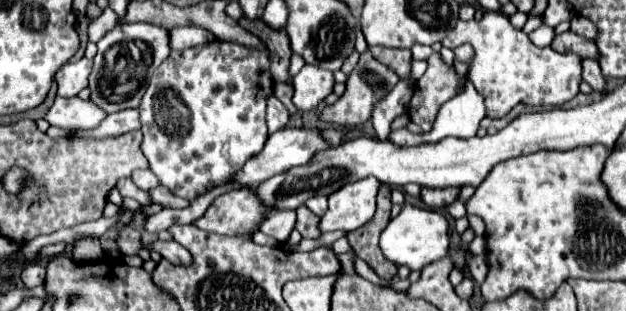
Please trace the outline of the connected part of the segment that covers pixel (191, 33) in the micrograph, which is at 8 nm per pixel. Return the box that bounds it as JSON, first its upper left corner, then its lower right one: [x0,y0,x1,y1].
[169,26,215,50]

